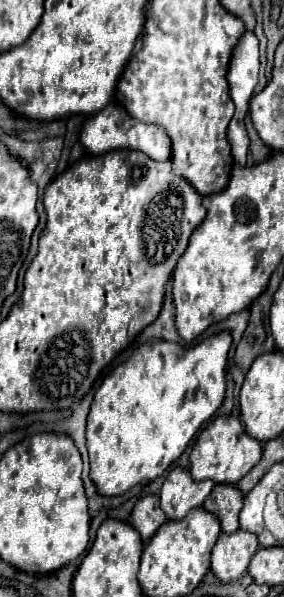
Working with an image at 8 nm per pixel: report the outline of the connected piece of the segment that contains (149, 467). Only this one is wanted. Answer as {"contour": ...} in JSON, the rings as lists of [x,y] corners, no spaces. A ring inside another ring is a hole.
{"contour":[[[220,332],[220,334],[214,334],[206,340],[202,340],[200,344],[192,346],[192,348],[184,348],[180,344],[174,344],[174,342],[164,342],[164,340],[150,340],[146,344],[142,344],[130,360],[126,360],[124,364],[120,364],[116,370],[112,370],[102,386],[96,390],[94,394],[94,402],[92,402],[92,408],[90,408],[90,414],[88,414],[88,430],[86,430],[86,446],[88,446],[88,454],[90,454],[90,478],[92,482],[96,484],[96,490],[98,494],[102,496],[120,496],[124,492],[128,492],[132,486],[140,484],[140,482],[150,482],[158,476],[162,476],[168,466],[180,458],[180,454],[188,448],[188,444],[192,442],[194,434],[202,428],[202,424],[212,418],[216,414],[216,410],[220,408],[222,400],[224,400],[224,390],[226,390],[226,364],[228,364],[228,350],[230,350],[230,344],[232,344],[232,336],[228,332]]]}

